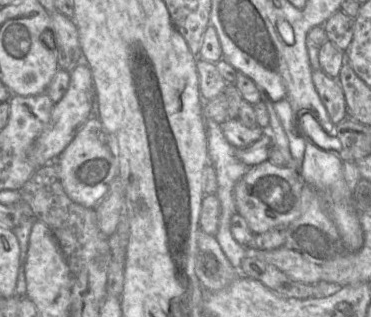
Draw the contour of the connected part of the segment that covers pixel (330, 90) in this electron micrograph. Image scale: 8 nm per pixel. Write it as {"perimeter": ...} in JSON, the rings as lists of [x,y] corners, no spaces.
{"perimeter":[[[323,70],[312,72],[312,80],[334,125],[347,117],[345,96],[337,79],[328,76]]]}

